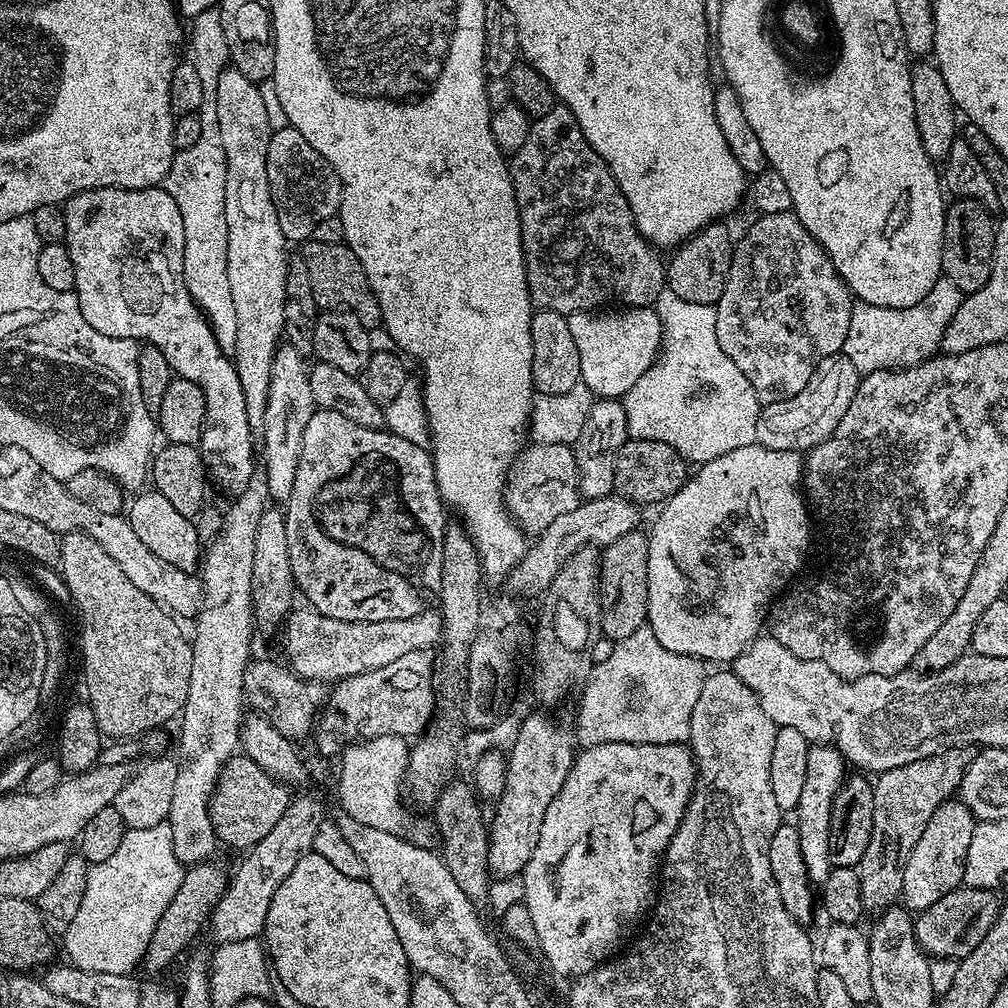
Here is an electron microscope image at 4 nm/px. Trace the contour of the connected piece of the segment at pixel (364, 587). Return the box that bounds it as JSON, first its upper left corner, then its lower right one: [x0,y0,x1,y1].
[283,408,446,622]

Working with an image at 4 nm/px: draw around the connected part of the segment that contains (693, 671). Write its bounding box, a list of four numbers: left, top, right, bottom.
[575,626,705,748]

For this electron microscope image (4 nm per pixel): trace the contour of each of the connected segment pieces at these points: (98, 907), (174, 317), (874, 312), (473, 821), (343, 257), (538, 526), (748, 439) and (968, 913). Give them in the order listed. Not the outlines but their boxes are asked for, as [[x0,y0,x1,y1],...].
[[62,822,186,974],[64,186,258,492],[843,278,965,374],[434,778,490,906],[302,239,381,330],[504,443,581,534],[654,292,762,466],[915,886,1002,961]]

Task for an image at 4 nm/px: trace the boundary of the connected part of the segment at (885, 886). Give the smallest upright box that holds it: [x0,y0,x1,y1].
[858,746,973,914]

